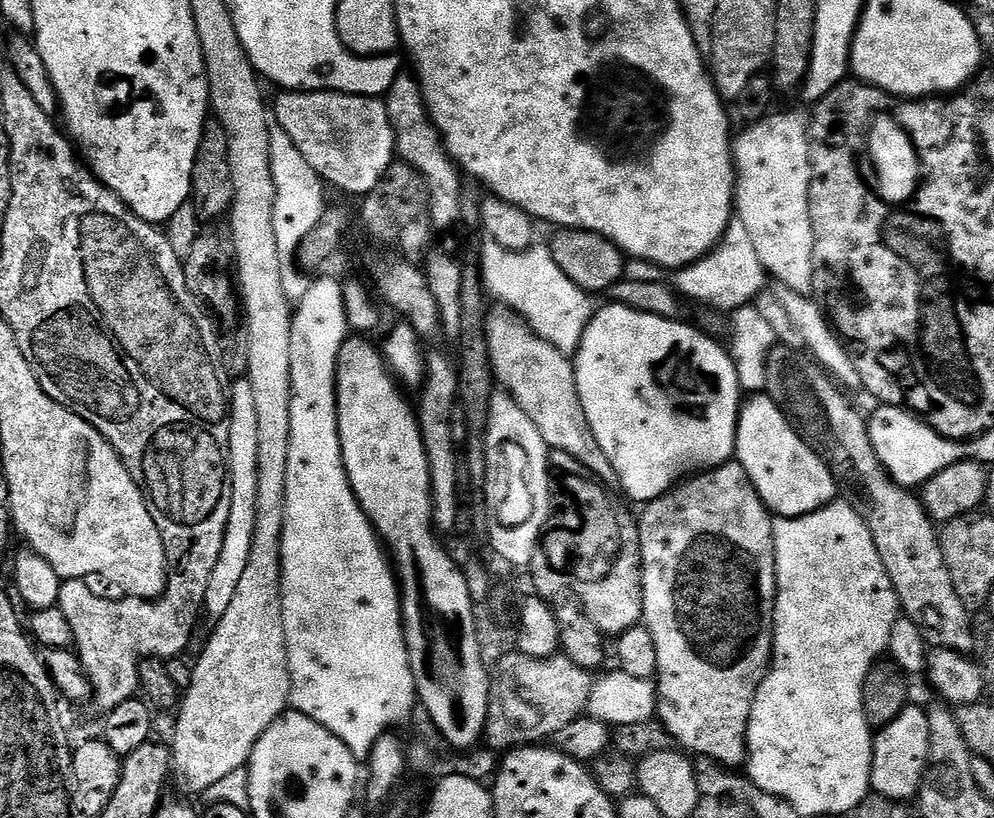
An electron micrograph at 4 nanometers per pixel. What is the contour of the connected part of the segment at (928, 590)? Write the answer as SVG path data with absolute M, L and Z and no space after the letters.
M799 348L772 349L766 395L783 410L799 436L824 459L839 491L849 496L845 497L866 522L896 588L903 615L916 623L931 647L971 653L976 646L973 613L958 598L954 582L950 582L937 525L929 518L921 497L892 480L876 453L869 421L867 424L860 417L859 410L843 394L841 385L811 355Z

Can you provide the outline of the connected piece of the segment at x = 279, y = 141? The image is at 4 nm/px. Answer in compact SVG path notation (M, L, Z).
M279 126L273 127L272 130L270 174L274 174L274 190L276 191L274 238L278 238L278 250L281 254L295 253L300 243L310 234L310 230L318 226L318 218L322 218L326 207L326 201L324 201L326 182L317 174L314 166L306 162L302 150L298 150L298 146Z

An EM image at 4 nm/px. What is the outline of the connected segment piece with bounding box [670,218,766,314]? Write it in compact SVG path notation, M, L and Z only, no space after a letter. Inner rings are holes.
M733 219L724 237L708 255L703 256L685 268L677 268L671 273L670 282L683 297L697 300L700 304L708 304L709 309L721 314L733 314L740 307L751 305L765 291L764 278L766 271L758 253L754 248L753 239L746 230L744 221Z

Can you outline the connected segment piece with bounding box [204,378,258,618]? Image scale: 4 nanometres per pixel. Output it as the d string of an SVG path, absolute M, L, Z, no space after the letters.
M246 378L235 381L230 388L230 442L228 443L228 479L232 486L230 518L222 542L222 554L218 554L218 566L206 589L204 612L212 618L220 617L230 606L234 590L238 590L238 578L246 570L246 558L250 558L250 542L254 538L256 521L256 495L258 494L258 410L254 410L254 390Z

